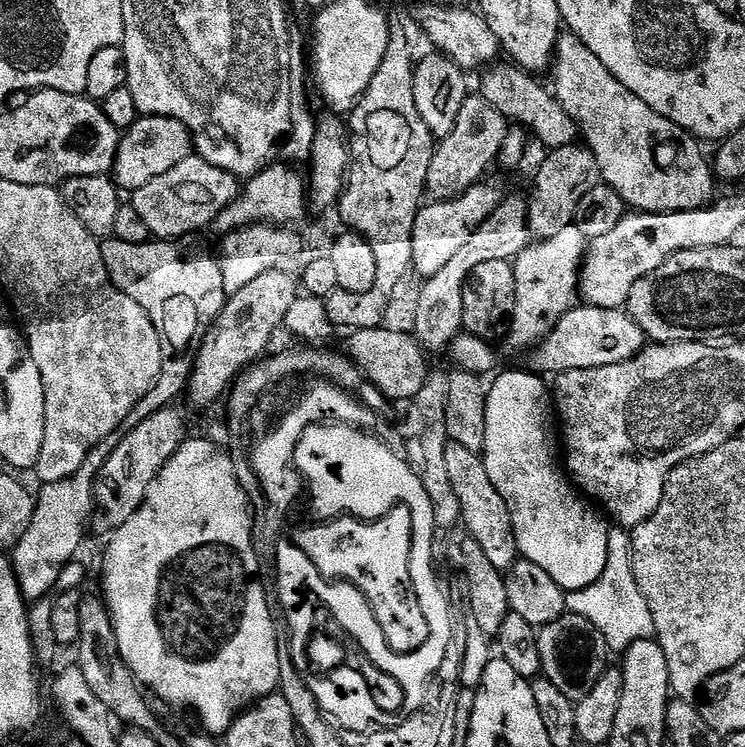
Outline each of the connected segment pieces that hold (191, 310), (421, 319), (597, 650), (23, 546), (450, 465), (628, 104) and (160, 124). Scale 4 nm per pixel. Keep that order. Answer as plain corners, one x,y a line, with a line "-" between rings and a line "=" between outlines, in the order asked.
108,238
101,243
106,270
118,290
134,298
134,302
146,310
150,322
154,322
160,330
164,359
160,377
150,394
146,394
146,398
142,398
142,402
126,414
124,432
134,430
138,422
146,422
150,414
158,414
158,410
175,405
176,399
185,395
202,338
224,308
226,295
219,259
213,253
211,256
202,245
188,243
192,242
184,238
147,244
131,244
=
512,196
501,199
500,205
470,234
470,238
462,245
462,251
452,261
438,270
438,274
427,277
423,281
424,289
416,300
416,329
414,335
420,341
420,347
429,353
440,352
449,347
457,336
461,335
464,326
462,298
464,287
470,274
482,262
498,262
499,260
515,261
522,250
526,250
533,241
532,231
528,225
528,200
525,197
=
565,614
554,622
543,625
538,632
538,650
542,654
543,679
554,682
562,694
572,701
586,698
594,686
598,686
598,678
610,666
610,649
606,638
598,634
598,630
586,618
=
120,432
110,434
110,438
98,442
98,446
86,454
86,462
82,462
70,478
50,482
39,489
41,492
35,497
34,518
30,518
30,527
26,529
26,534
22,534
22,542
18,542
18,546
10,552
12,571
16,573
16,581
25,601
45,599
48,591
57,587
56,582
64,566
77,559
76,551
94,516
96,480
106,466
106,458
114,454
120,438
=
448,443
446,446
446,474
450,474
450,486
454,486
454,494
458,494
460,503
460,519
463,531
482,546
482,550
498,570
507,573
518,559
518,549
514,530
512,529
512,512
506,506
502,494
494,490
494,482
490,482
490,474
486,474
484,457
474,450
466,450
466,446
=
561,35
556,43
554,95
576,123
583,143
598,158
603,183
623,198
627,207
641,212
685,212
709,207
717,181
696,137
662,118
638,94
626,90
581,40
=
141,115
134,126
130,126
121,135
116,161
111,170
117,188
125,193
137,192
146,182
154,182
166,170
174,170
178,162
193,155
192,135
182,122
169,116

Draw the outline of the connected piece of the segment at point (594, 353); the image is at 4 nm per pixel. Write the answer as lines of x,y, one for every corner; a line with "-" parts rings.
593,304
573,306
554,326
546,339
531,353
531,367
537,373
559,374
570,370
590,370
598,366
614,366
634,358
646,346
643,330
627,311
618,308
596,308

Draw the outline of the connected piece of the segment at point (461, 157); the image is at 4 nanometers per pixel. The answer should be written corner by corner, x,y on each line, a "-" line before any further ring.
479,94
469,95
468,100
462,102
462,111
458,114
458,122
454,122
454,130
450,130
450,134
437,143
436,153
430,162
427,195
433,201
453,200
455,196
460,196
474,185
481,183
485,179
484,171
492,163
495,165
499,161
500,151
506,142
509,131
510,121
501,112
494,110
494,106
490,106
490,102
486,102
484,96

